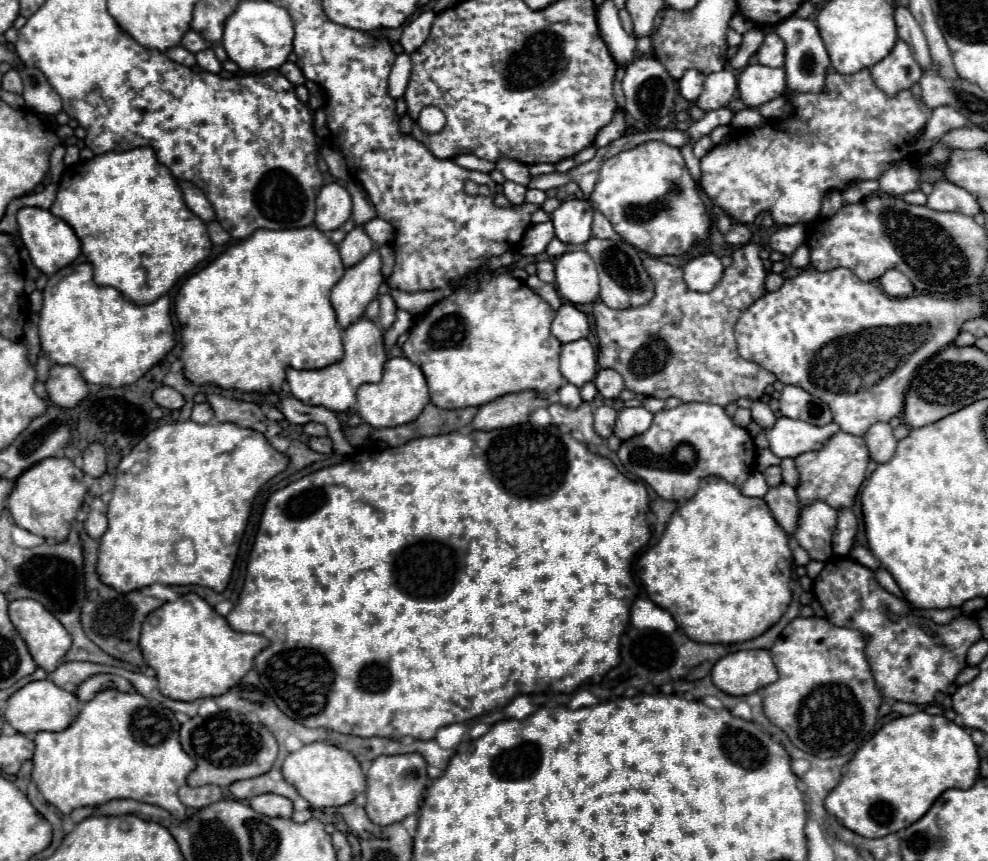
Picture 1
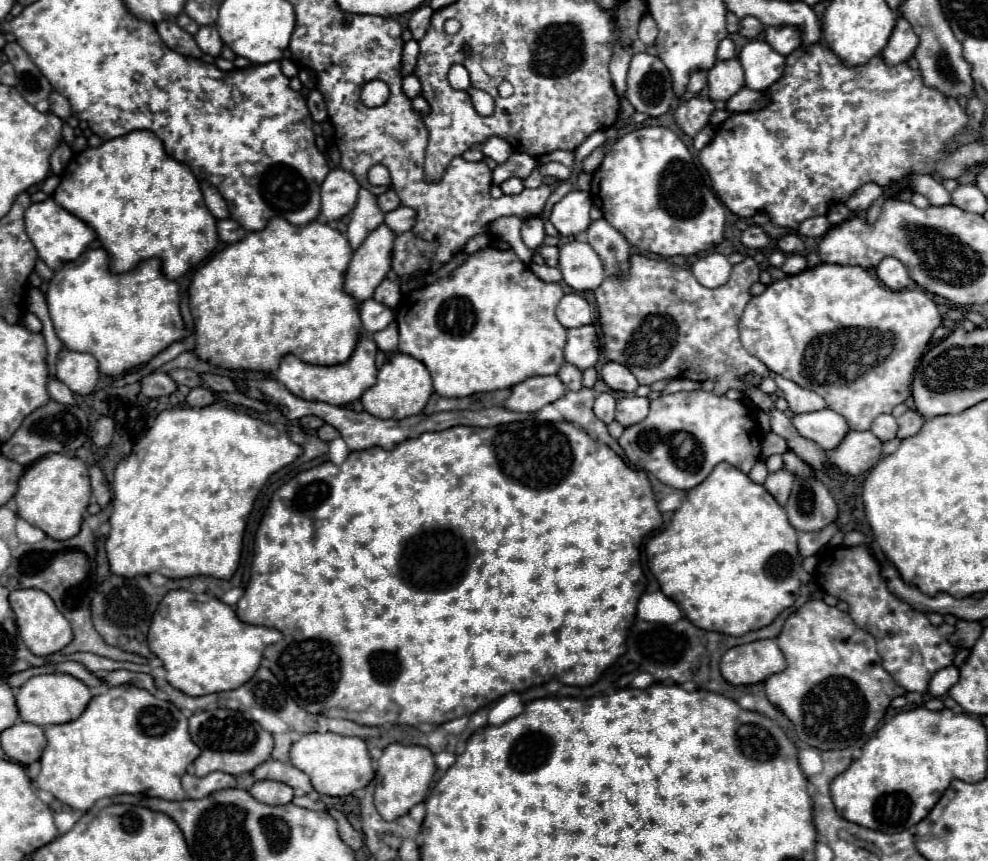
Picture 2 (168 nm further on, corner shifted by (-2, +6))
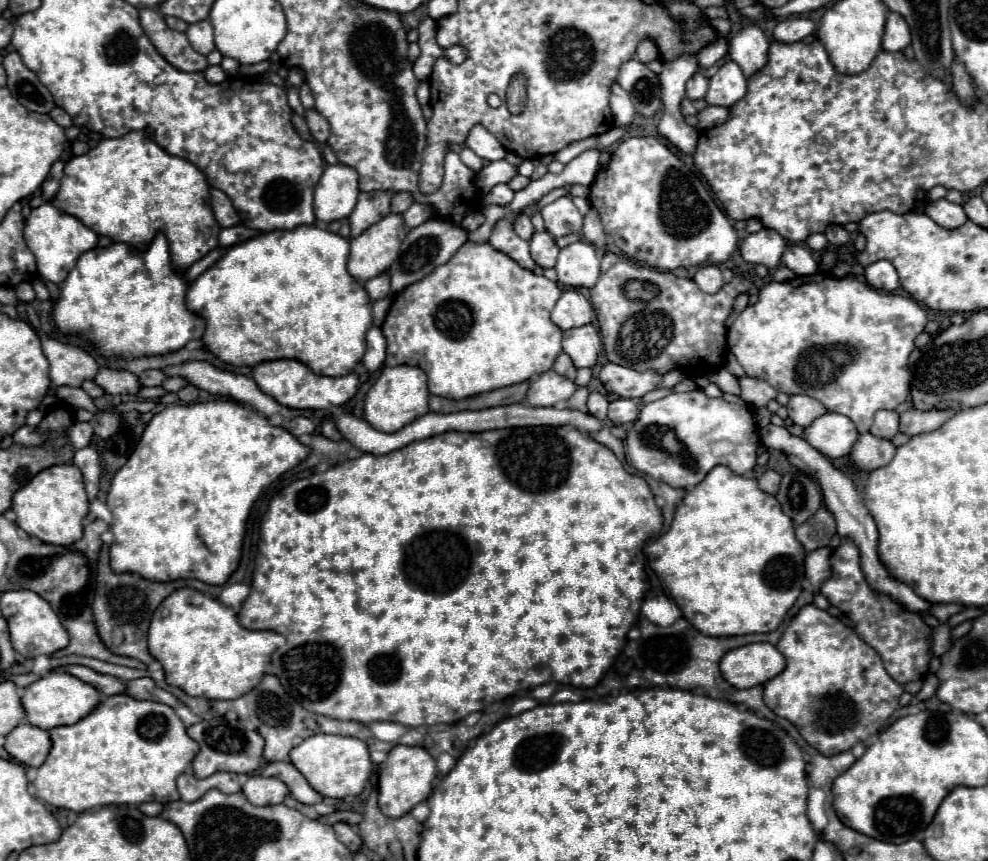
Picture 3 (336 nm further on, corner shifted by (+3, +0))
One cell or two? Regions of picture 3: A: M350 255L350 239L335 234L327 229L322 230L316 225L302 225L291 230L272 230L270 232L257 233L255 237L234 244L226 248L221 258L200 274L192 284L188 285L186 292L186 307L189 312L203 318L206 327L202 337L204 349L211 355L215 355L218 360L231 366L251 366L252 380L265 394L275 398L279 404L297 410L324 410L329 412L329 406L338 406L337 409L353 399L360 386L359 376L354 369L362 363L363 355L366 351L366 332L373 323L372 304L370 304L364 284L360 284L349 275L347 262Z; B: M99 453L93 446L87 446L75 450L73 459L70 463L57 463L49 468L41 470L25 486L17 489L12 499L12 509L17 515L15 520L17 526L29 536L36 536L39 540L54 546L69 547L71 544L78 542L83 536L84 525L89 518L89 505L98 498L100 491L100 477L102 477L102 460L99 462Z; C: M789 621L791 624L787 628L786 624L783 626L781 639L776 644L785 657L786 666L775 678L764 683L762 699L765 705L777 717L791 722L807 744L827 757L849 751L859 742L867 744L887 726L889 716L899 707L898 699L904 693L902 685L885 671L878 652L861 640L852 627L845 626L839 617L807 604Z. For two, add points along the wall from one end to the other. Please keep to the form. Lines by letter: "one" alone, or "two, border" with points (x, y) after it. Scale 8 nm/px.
A: two, border (253, 367), (257, 363), (273, 359), (294, 358), (322, 376), (341, 376), (353, 371)
B: two, border (71, 461), (81, 472), (84, 490), (90, 501)
C: one

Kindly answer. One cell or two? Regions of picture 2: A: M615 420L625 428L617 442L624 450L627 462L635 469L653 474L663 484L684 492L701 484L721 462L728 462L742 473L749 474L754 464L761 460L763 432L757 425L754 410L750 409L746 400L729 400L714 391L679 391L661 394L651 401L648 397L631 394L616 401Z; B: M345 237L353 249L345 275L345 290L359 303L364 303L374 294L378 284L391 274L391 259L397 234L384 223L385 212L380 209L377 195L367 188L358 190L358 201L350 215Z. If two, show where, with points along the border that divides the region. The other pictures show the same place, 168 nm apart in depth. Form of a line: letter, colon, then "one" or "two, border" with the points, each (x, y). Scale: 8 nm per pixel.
A: two, border (651, 401), (648, 413), (640, 421), (629, 425), (625, 429)
B: two, border (383, 223), (380, 223), (354, 251)

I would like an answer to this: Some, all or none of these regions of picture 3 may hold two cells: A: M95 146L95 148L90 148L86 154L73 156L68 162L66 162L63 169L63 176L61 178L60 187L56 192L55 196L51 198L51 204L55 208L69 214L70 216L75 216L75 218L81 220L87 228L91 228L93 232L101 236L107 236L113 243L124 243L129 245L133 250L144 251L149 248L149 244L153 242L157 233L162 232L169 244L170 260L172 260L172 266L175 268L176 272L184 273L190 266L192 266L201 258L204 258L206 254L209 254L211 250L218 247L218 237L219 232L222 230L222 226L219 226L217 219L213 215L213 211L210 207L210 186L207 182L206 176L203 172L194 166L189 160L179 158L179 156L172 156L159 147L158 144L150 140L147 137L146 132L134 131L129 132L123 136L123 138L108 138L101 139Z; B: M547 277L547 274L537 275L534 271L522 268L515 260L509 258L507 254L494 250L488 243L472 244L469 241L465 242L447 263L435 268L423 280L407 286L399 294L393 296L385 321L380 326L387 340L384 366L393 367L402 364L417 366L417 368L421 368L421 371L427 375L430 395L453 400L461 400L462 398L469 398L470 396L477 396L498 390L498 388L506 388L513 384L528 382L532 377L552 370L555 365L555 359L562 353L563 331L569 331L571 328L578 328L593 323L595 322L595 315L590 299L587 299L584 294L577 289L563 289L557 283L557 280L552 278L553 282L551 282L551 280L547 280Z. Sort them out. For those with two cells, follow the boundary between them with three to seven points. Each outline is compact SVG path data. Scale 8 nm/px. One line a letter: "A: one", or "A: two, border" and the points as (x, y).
A: one
B: two, border (563, 289), (549, 315), (550, 319), (562, 331)

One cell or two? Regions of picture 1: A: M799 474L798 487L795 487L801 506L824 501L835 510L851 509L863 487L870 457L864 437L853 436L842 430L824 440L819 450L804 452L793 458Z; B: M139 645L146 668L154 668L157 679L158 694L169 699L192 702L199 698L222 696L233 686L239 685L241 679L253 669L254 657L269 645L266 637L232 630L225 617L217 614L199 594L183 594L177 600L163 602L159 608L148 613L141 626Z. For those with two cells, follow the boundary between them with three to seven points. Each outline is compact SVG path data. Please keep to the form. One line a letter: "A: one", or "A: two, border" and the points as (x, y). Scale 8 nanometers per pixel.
A: one
B: one

